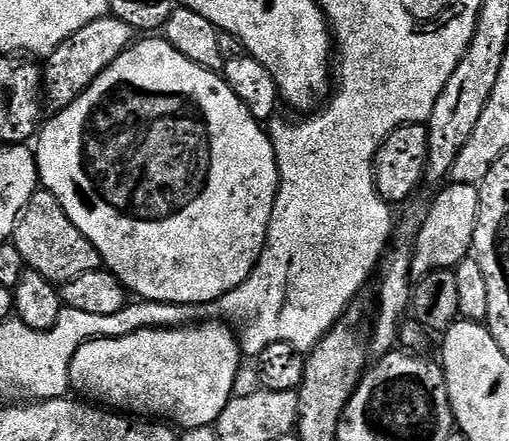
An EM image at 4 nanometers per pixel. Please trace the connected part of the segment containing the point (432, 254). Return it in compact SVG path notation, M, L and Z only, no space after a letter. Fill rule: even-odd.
M448 183L432 201L428 214L423 214L416 243L412 247L411 272L417 278L424 277L439 269L455 270L463 257L469 256L480 214L480 190L474 185ZM448 185L448 186L447 186Z

